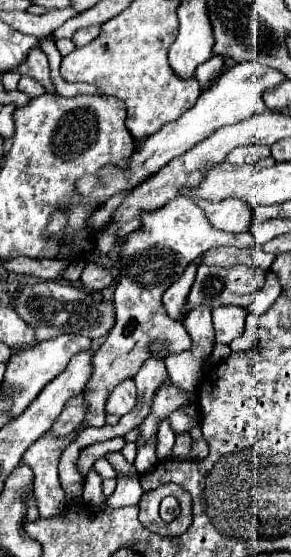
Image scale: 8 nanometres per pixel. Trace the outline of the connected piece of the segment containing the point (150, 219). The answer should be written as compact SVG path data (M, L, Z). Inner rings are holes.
M183 195L169 201L169 205L165 205L165 209L159 209L157 213L141 213L141 229L129 233L123 239L119 251L119 277L113 299L117 309L117 323L105 343L93 355L93 373L89 377L91 381L83 389L89 413L85 415L85 421L81 423L81 429L77 429L77 433L87 427L105 425L105 397L109 397L109 389L115 389L115 385L119 385L121 381L133 379L137 375L137 369L141 369L141 365L149 357L153 357L153 353L149 353L149 347L153 343L165 343L163 349L169 349L171 355L187 351L191 347L191 339L187 337L183 323L169 319L169 315L165 313L161 295L181 277L189 263L199 259L209 249L223 245L253 249L257 241L253 241L253 235L249 231L235 235L215 229L207 221L201 207L193 199Z

